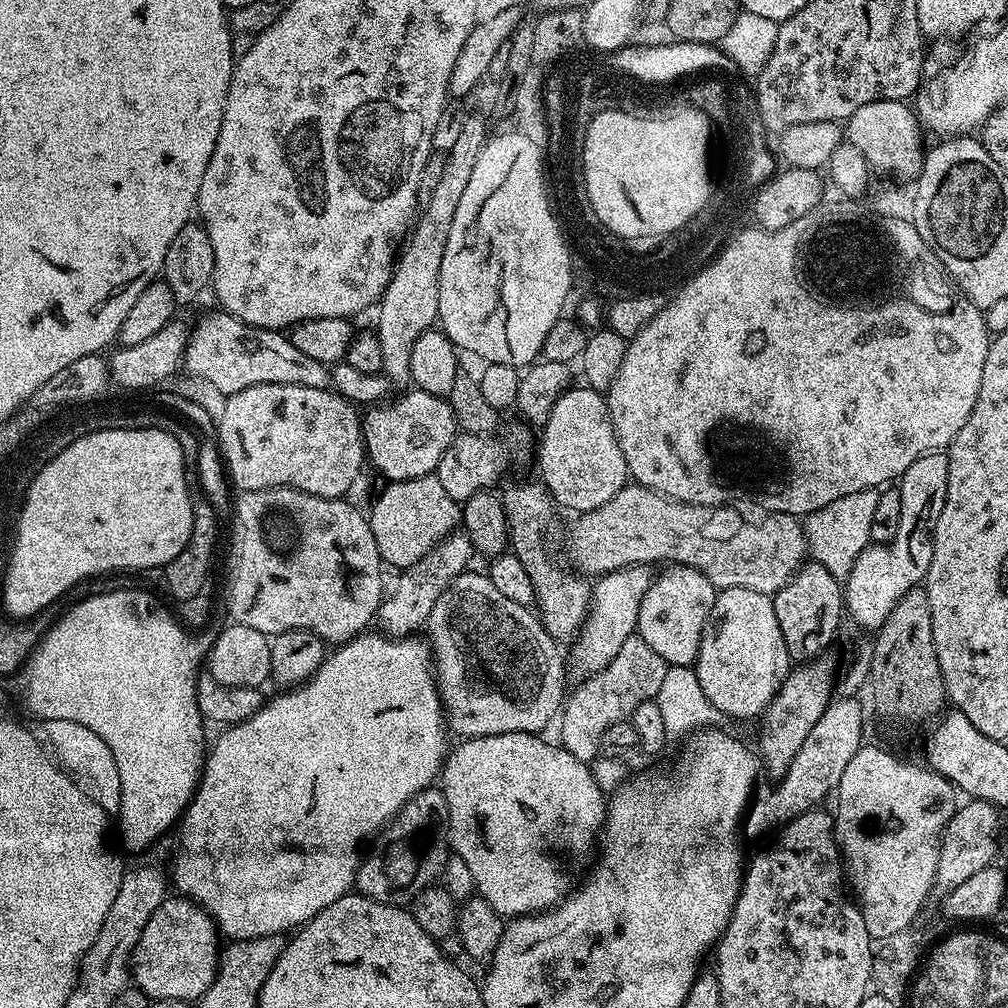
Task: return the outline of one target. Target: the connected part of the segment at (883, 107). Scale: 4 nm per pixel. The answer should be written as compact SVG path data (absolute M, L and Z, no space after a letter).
M879 100L878 102L866 102L866 106L858 106L854 114L846 121L847 143L858 146L862 158L866 158L869 169L873 173L881 172L884 176L893 176L896 180L915 181L919 176L924 157L926 155L926 143L920 137L922 125L913 109L902 100Z

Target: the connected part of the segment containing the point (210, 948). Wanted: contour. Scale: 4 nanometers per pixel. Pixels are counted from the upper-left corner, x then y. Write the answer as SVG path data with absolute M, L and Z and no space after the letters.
M172 894L150 914L150 922L146 922L146 930L142 930L142 938L138 938L132 951L130 976L149 1001L196 1002L214 982L221 951L222 940L212 917L192 900Z

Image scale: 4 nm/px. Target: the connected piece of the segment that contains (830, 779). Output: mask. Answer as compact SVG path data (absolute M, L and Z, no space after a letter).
M856 698L844 699L848 700L833 699L832 703L826 706L822 718L814 722L814 730L810 730L810 734L806 734L806 742L798 746L794 762L790 762L786 774L779 777L777 784L780 785L762 793L761 796L759 793L751 801L742 820L743 835L745 832L748 836L760 836L771 828L779 829L802 813L823 805L823 800L835 793L836 787L842 782L842 774L846 771L850 758L854 758L854 754L858 754L858 750L865 743L864 708Z

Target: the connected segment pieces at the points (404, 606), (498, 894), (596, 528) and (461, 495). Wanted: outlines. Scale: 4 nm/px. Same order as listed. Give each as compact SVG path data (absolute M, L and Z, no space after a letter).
M457 530L437 542L429 552L422 554L422 558L418 558L418 562L403 569L397 575L400 577L397 578L392 593L390 593L390 588L387 595L381 599L380 609L375 614L375 623L377 625L380 623L378 625L379 631L385 636L395 638L409 636L423 629L428 615L436 611L438 598L450 586L452 579L469 571L471 564L468 563L471 562L472 556L474 557L474 549L468 533Z
M507 732L493 736L470 736L461 739L460 745L457 748L455 745L447 753L443 769L438 777L438 784L444 793L448 807L446 835L451 851L466 862L467 869L470 870L475 884L475 891L501 918L526 916L534 912L555 908L562 897L573 887L572 876L578 875L580 871L583 873L586 865L593 859L594 849L597 847L598 837L604 826L606 792L602 785L592 777L591 767L585 761L574 758L574 754L570 754L559 743L553 742L551 744L550 741L543 740L544 738L543 735L530 732Z
M629 482L618 490L618 494L614 494L614 498L610 498L610 502L606 502L602 506L598 506L589 512L581 512L573 519L576 521L573 522L572 529L569 530L568 536L566 532L566 556L570 561L571 567L588 578L599 578L608 572L625 568L631 564L646 564L652 566L655 565L655 560L668 560L664 562L685 564L694 570L698 570L702 574L706 574L706 578L710 578L710 582L718 590L722 588L745 588L746 590L758 590L759 592L774 594L782 586L786 586L786 582L799 570L801 564L805 563L806 553L808 552L808 541L804 539L804 529L801 521L797 519L797 517L777 512L767 517L767 528L764 524L751 524L750 521L744 520L743 514L745 514L743 511L737 510L732 506L713 507L707 504L683 504L677 500L669 500L668 497L663 496L661 492L655 492L649 488L643 488L641 484Z
M523 423L520 424L514 425L505 436L475 436L469 432L457 434L450 442L446 454L442 454L434 473L438 482L442 482L446 494L450 494L450 498L457 502L463 502L470 499L475 492L495 489L495 484L507 474L512 459L516 459L520 464L526 463L528 455L531 452L533 455L534 452L534 436L527 432L529 429Z

